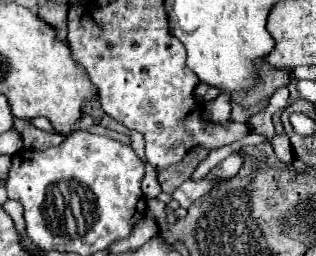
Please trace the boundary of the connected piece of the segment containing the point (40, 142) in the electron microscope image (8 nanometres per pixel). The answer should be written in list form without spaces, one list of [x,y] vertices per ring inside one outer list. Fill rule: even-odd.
[[[20,118],[16,120],[16,130],[24,136],[24,146],[32,148],[32,150],[46,150],[50,146],[62,144],[62,140],[64,140],[64,136],[52,134],[52,132],[42,132],[42,130],[30,126],[28,122],[20,120]]]

